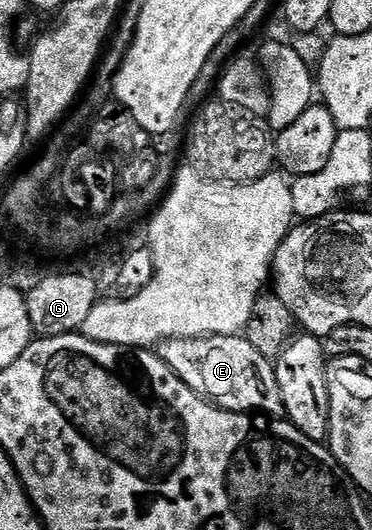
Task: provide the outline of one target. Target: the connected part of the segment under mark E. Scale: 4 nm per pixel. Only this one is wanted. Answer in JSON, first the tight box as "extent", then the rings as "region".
{"extent":[158,334,284,416],"region":[[[219,334],[209,338],[168,338],[159,343],[158,353],[166,365],[186,384],[195,394],[211,400],[222,410],[233,410],[235,414],[259,412],[264,416],[280,416],[284,414],[282,392],[276,379],[276,367],[266,356],[254,348],[248,339],[234,334]]]}

